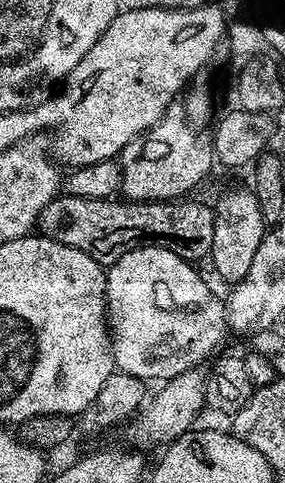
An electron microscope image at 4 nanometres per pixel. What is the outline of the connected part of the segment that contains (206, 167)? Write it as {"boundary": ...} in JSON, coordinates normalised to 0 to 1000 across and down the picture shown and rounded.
{"boundary":[[[642,213],[593,215],[575,242],[421,317],[421,398],[463,418],[618,418],[674,398],[751,348],[733,300],[688,290],[691,267],[646,238]]]}

